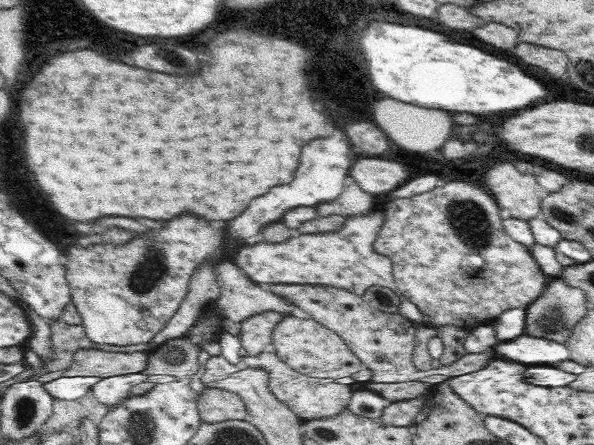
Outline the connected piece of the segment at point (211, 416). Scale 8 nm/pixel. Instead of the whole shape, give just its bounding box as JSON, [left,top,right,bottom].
[196,387,247,425]

